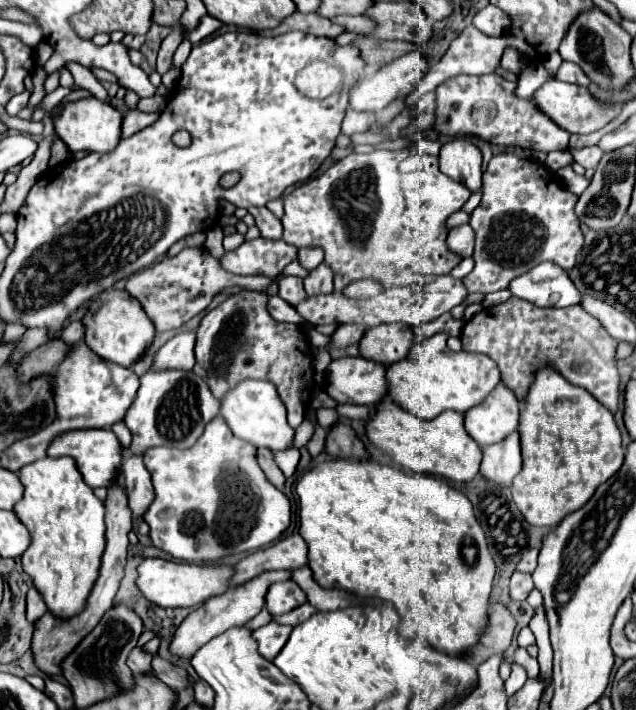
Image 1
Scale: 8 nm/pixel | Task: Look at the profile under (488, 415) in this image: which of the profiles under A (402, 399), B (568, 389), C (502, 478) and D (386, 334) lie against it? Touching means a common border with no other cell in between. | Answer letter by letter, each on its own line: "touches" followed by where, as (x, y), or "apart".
A: touches (483, 399)
B: touches (518, 415)
C: touches (501, 441)
D: apart

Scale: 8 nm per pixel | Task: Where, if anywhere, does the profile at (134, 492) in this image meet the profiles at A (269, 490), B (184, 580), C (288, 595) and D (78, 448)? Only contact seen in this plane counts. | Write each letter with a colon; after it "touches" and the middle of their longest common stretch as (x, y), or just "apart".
A: touches (151, 482)
B: apart
C: apart
D: touches (121, 461)

